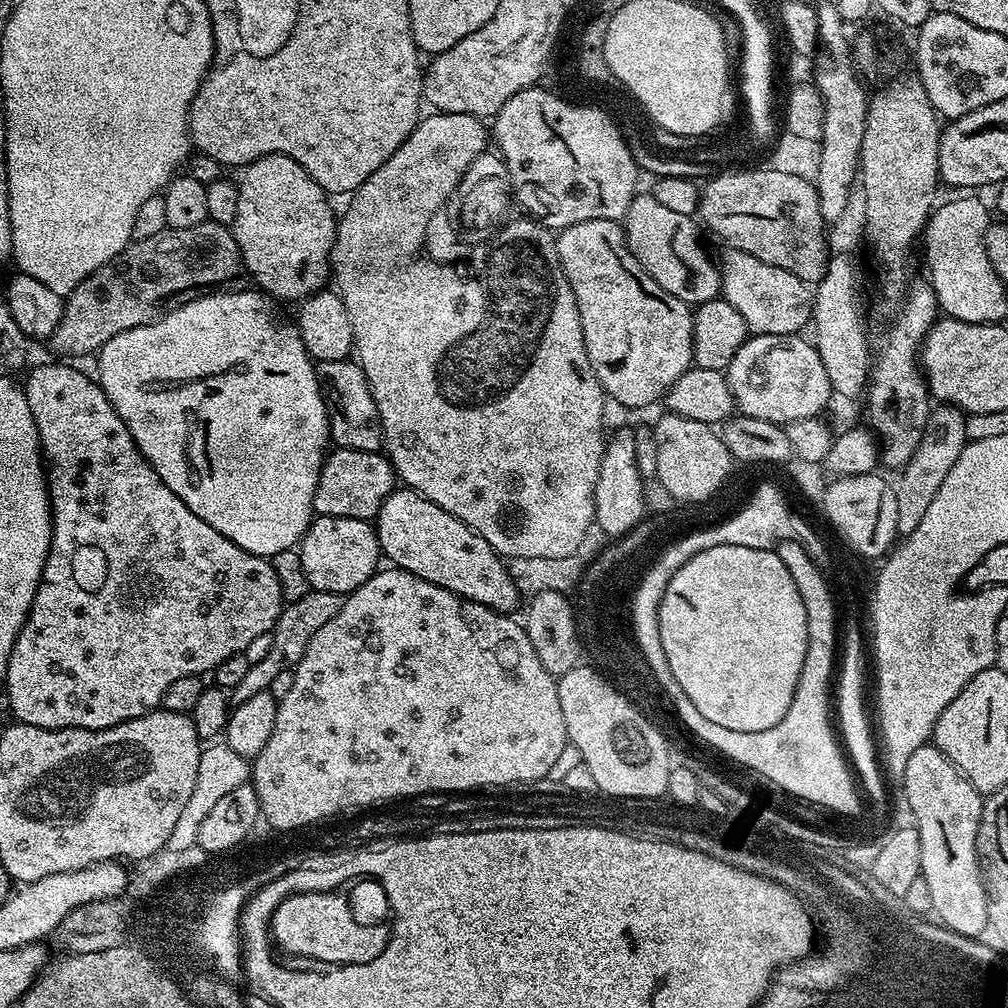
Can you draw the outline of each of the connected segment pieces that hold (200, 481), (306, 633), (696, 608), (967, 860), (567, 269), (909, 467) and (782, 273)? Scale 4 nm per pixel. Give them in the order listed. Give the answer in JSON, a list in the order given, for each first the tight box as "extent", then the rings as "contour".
[{"extent":[94,290,330,558],"contour":[[[259,290],[236,291],[209,292],[207,296],[199,296],[196,300],[178,306],[152,324],[114,334],[114,338],[102,345],[95,357],[94,376],[110,406],[114,406],[118,418],[126,422],[126,430],[130,430],[138,450],[144,455],[144,461],[156,471],[158,478],[162,478],[162,482],[166,482],[166,486],[170,486],[170,490],[174,490],[174,494],[178,494],[178,498],[182,498],[182,502],[186,502],[186,506],[190,506],[190,510],[194,510],[194,514],[198,514],[206,526],[214,526],[218,534],[230,538],[230,542],[242,546],[242,550],[250,554],[271,558],[287,548],[295,549],[314,519],[314,490],[318,486],[318,474],[330,444],[328,409],[324,406],[324,396],[320,392],[316,364],[308,355],[299,328],[289,317],[287,320],[280,313],[281,305],[273,297]]]},{"extent":[231,590,341,705],"contour":[[[310,590],[302,598],[298,598],[298,602],[285,603],[280,609],[280,617],[276,620],[276,626],[271,631],[270,654],[266,654],[262,662],[254,662],[250,670],[246,670],[246,678],[242,678],[242,682],[238,682],[238,686],[231,689],[231,703],[238,705],[246,702],[246,698],[251,698],[253,694],[267,692],[275,676],[293,671],[296,663],[306,654],[306,646],[310,646],[310,638],[314,638],[314,634],[318,634],[318,630],[322,630],[322,626],[326,626],[326,622],[330,622],[334,614],[338,614],[341,603],[341,597],[337,593],[315,590]]]},{"extent":[658,545,806,732],"contour":[[[722,545],[702,550],[683,564],[670,578],[666,586],[666,594],[662,594],[662,602],[658,610],[658,630],[662,638],[662,650],[666,650],[666,662],[670,662],[670,670],[674,678],[678,678],[678,686],[686,690],[686,698],[698,706],[698,714],[702,718],[710,718],[710,722],[718,722],[718,726],[726,726],[728,732],[757,732],[770,730],[788,713],[790,702],[794,698],[794,690],[798,686],[798,674],[802,674],[802,662],[806,658],[806,606],[802,606],[802,594],[798,594],[798,586],[794,586],[794,578],[790,578],[790,570],[782,566],[782,558],[774,550],[751,549],[745,546]]]},{"extent":[902,742,988,937],"contour":[[[931,742],[910,754],[902,791],[922,842],[920,874],[930,886],[935,919],[951,932],[983,937],[988,928],[988,892],[976,856],[976,839],[985,797]]]},{"extent":[555,220,693,408],"contour":[[[591,220],[590,222],[578,222],[571,224],[565,228],[559,229],[555,233],[556,249],[558,250],[558,262],[564,271],[566,282],[570,286],[570,290],[574,290],[574,298],[578,306],[578,314],[582,322],[582,334],[586,342],[586,354],[592,363],[592,369],[596,371],[596,377],[601,388],[604,389],[605,397],[609,401],[617,400],[624,408],[644,408],[647,404],[652,404],[656,399],[658,401],[665,395],[668,388],[674,386],[678,378],[683,376],[688,368],[693,367],[692,358],[692,313],[693,309],[686,302],[682,302],[678,298],[674,298],[674,294],[666,294],[666,290],[662,290],[662,286],[658,286],[658,282],[654,282],[654,278],[650,278],[650,274],[646,274],[646,270],[642,270],[642,266],[638,262],[638,258],[634,258],[634,254],[628,248],[628,239],[624,236],[623,227],[614,220]]]},{"extent":[894,404,970,538],"contour":[[[940,404],[933,407],[930,418],[922,430],[922,442],[918,442],[918,450],[914,450],[914,458],[906,462],[906,466],[894,480],[896,501],[898,502],[897,537],[906,538],[914,534],[918,522],[926,515],[930,502],[934,502],[934,494],[938,494],[938,486],[946,482],[946,474],[950,474],[950,466],[958,462],[958,454],[968,444],[970,433],[965,413],[952,407],[951,404]]]},{"extent":[718,246,814,336],"contour":[[[724,246],[721,249],[720,256],[718,252],[720,296],[742,314],[742,322],[746,322],[749,333],[794,336],[809,327],[814,299],[809,285],[790,274],[790,270],[770,266],[762,262],[762,258],[754,258],[754,254],[746,254],[740,248]]]}]

